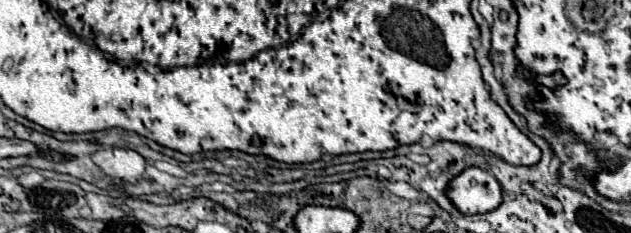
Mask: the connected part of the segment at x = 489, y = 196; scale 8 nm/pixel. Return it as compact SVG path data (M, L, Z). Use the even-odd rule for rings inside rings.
M467 168L451 180L447 196L463 214L485 214L501 206L503 192L497 178L481 168Z

